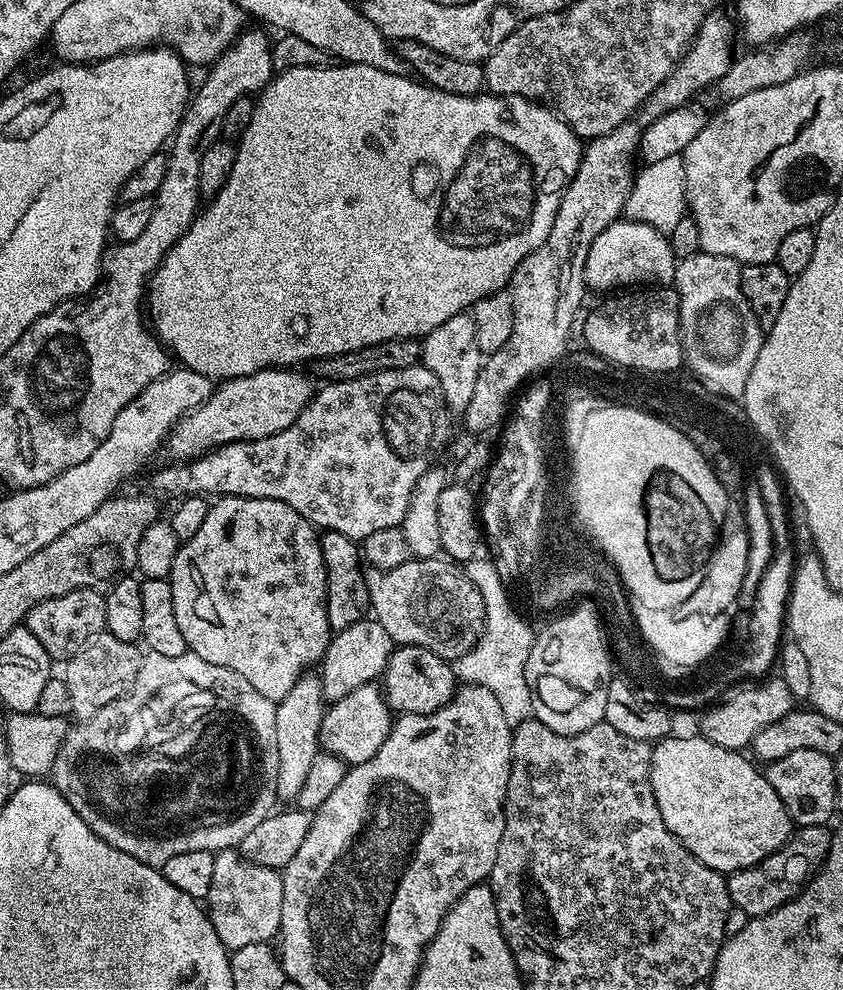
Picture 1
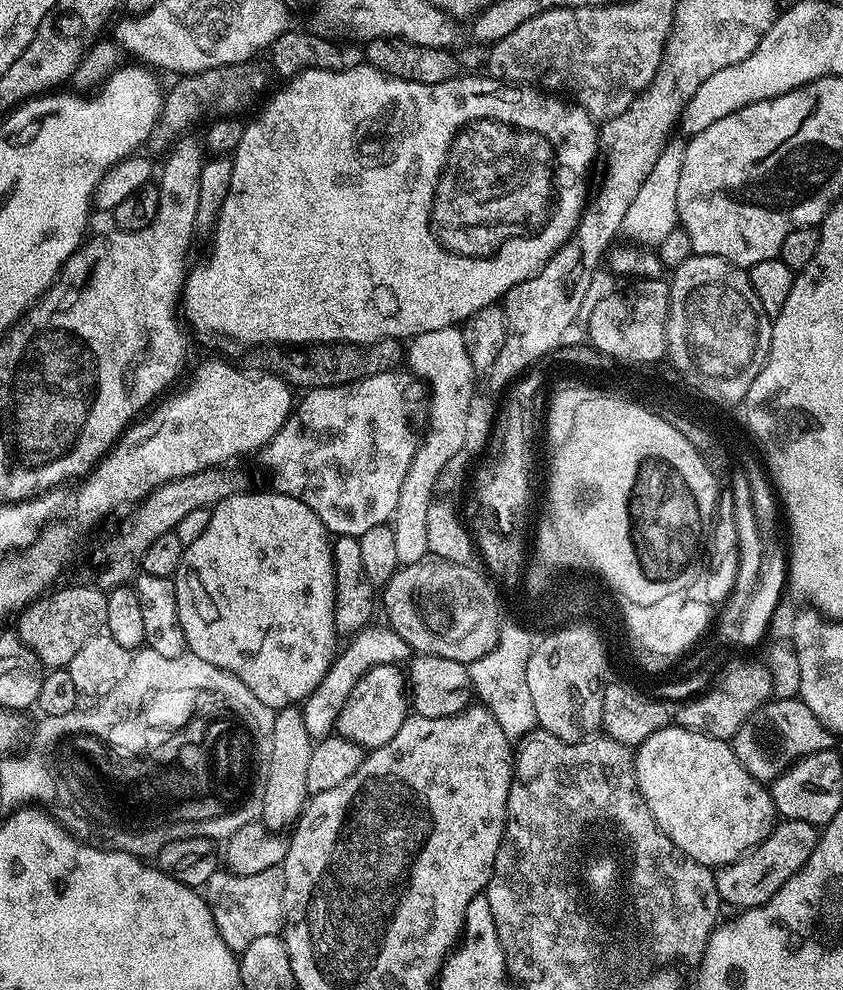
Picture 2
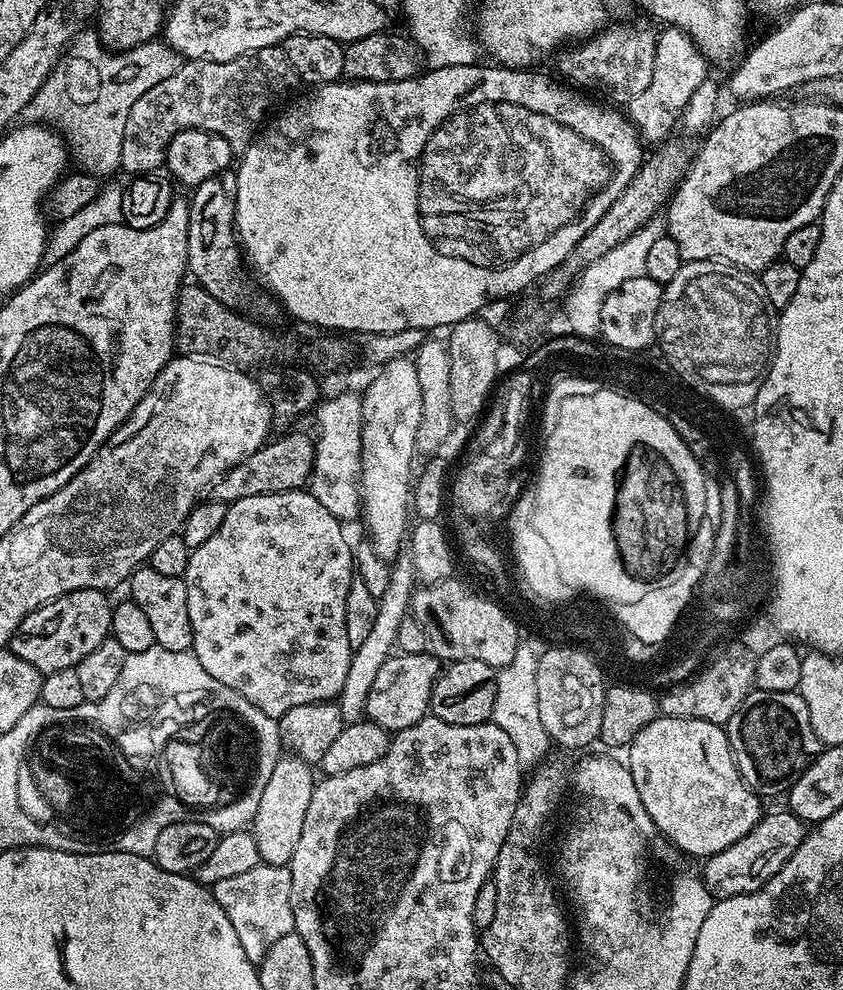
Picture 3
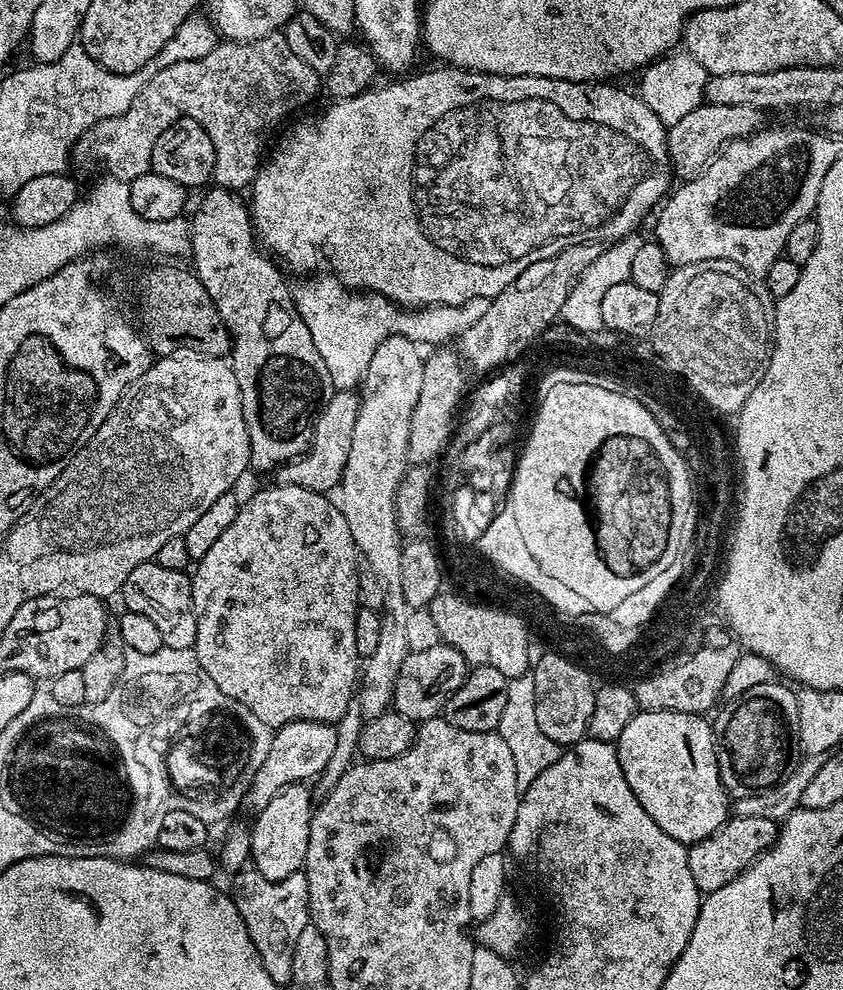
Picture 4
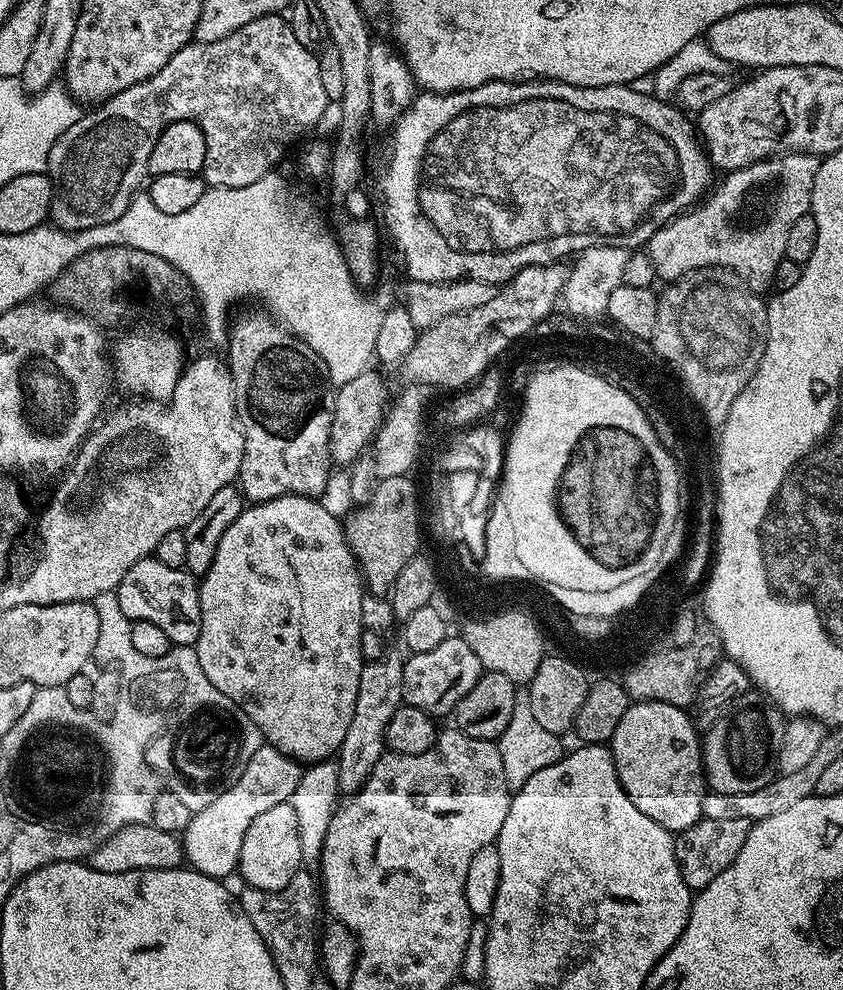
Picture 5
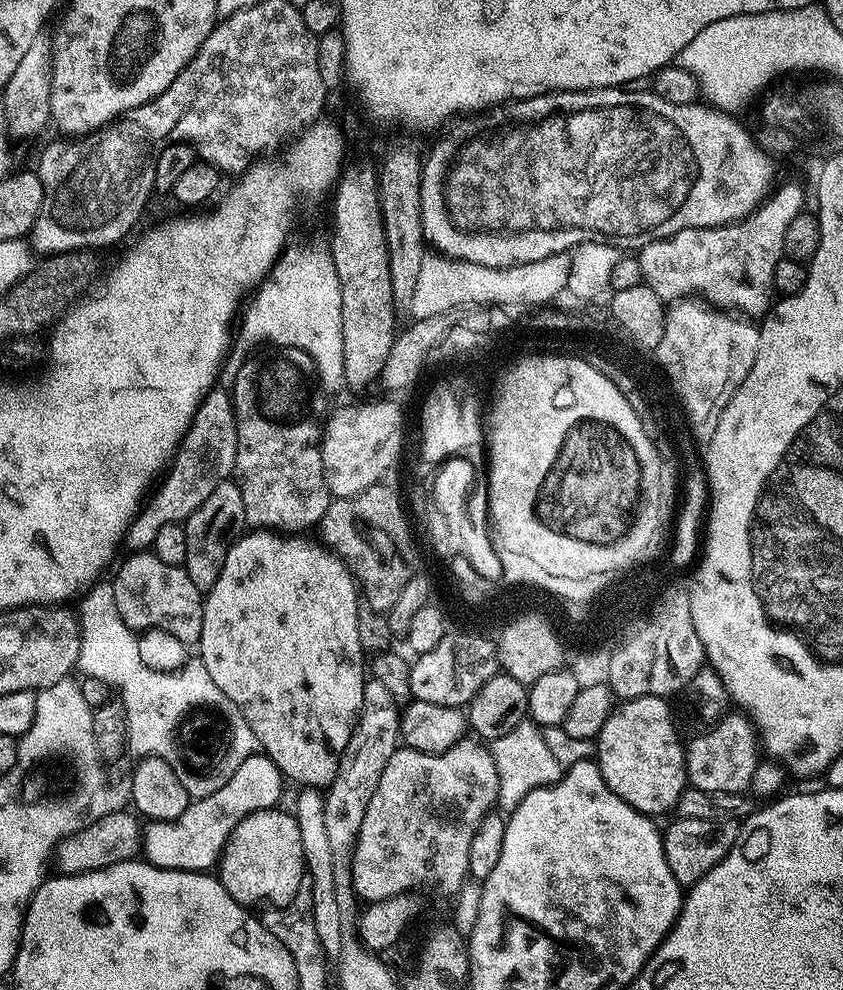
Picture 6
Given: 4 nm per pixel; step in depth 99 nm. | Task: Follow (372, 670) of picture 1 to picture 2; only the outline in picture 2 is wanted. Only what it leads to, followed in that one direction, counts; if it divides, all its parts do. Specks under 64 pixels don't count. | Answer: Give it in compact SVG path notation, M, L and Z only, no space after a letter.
M369 626L364 628L347 641L348 644L339 649L336 659L332 661L330 670L326 670L326 678L318 682L318 686L302 702L304 714L304 725L312 736L313 741L323 740L326 736L333 735L338 714L342 714L342 706L346 706L346 698L350 698L350 690L373 668L379 664L403 665L403 660L407 661L413 655L412 648L397 632L393 632L387 627L376 628Z

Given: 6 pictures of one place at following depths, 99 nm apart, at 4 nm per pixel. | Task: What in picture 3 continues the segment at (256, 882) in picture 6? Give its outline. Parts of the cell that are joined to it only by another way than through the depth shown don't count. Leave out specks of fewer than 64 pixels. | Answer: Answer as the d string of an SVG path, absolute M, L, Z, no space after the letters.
M281 755L280 761L263 787L262 798L259 799L258 812L250 825L254 842L258 846L261 861L266 864L288 865L292 861L298 837L302 834L302 822L306 819L306 809L310 806L312 791L317 781L312 780L313 765L300 756Z

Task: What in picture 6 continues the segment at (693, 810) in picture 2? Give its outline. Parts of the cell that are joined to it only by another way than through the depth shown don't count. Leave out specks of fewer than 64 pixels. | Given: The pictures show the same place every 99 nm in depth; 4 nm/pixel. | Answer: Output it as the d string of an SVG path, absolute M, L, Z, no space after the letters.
M662 696L623 701L613 707L610 718L606 718L606 726L602 726L594 741L594 759L600 765L606 786L610 786L618 798L634 806L634 810L653 818L660 818L663 812L671 813L690 784L686 744L676 733L668 704Z

